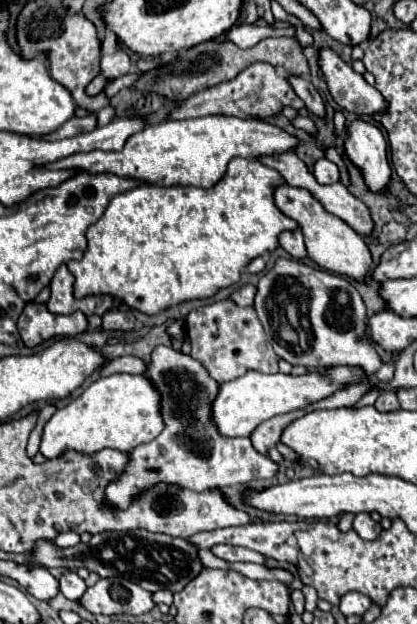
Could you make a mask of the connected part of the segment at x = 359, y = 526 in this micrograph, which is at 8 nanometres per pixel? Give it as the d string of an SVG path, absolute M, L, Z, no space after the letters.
M357 514L353 520L353 530L363 538L363 540L375 540L381 534L381 524L373 522L369 514Z

